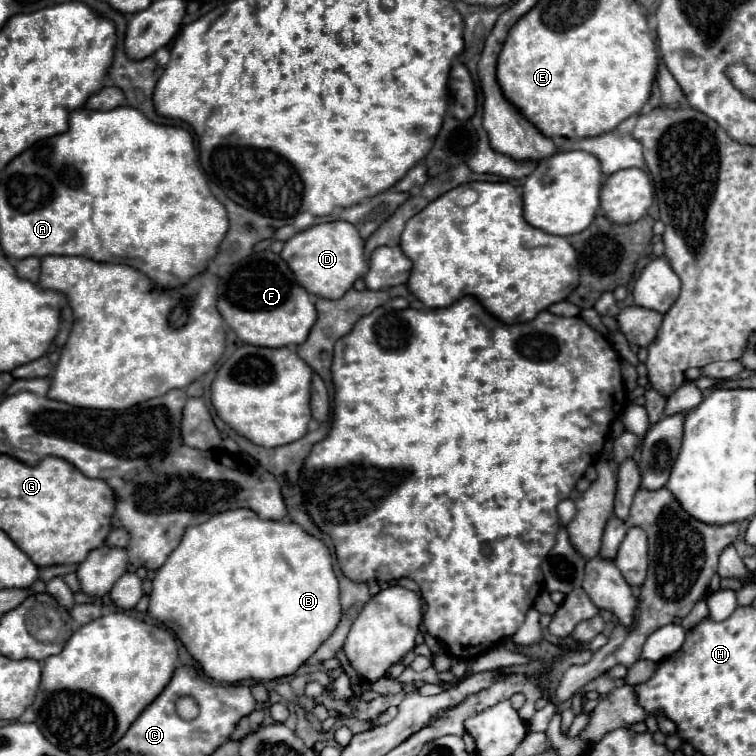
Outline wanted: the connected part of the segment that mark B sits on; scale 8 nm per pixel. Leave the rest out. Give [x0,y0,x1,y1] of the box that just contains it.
[147,509,341,685]

